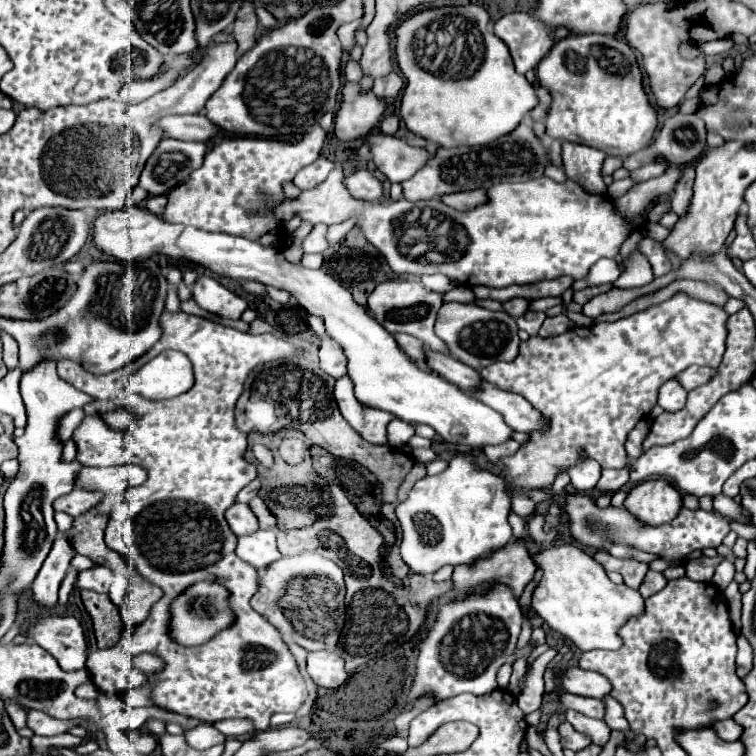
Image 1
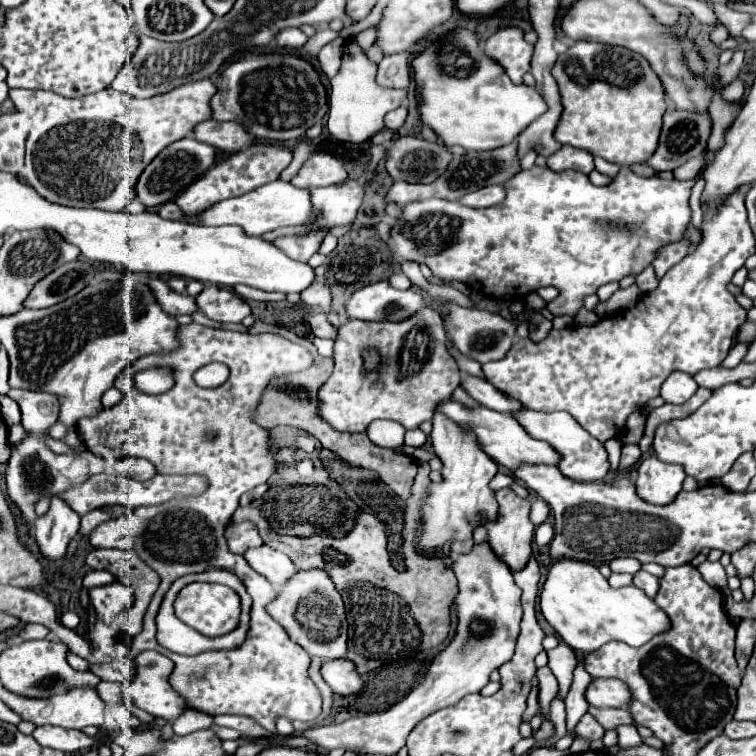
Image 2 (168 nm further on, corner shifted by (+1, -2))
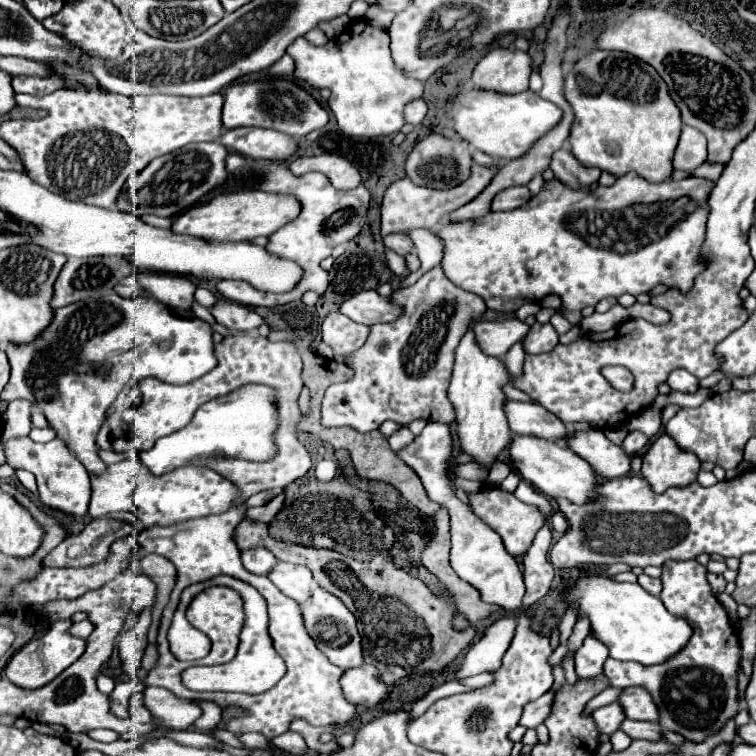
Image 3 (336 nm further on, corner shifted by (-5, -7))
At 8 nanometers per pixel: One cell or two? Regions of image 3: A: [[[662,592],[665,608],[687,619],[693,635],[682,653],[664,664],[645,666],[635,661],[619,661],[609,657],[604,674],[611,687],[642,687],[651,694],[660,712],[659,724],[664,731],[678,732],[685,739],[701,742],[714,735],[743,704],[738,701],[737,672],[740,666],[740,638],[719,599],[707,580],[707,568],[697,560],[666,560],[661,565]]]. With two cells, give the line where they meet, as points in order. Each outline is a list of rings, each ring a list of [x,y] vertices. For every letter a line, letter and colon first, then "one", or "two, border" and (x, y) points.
A: one

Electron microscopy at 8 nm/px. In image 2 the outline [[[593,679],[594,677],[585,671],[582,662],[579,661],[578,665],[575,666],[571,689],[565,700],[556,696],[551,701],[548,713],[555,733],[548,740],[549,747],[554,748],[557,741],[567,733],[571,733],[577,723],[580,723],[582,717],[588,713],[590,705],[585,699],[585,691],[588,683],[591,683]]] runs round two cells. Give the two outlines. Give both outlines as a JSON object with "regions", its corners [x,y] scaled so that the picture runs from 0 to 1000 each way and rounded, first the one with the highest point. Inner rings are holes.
{"regions":[[[[766,874],[761,881],[759,896],[753,913],[753,918],[747,923],[747,935],[750,939],[750,967],[753,970],[759,966],[763,956],[767,956],[774,944],[778,943],[778,935],[780,934],[774,925],[774,914],[778,903],[782,903],[786,896],[782,896],[774,884],[770,881],[770,876]]],[[[733,922],[731,927],[729,927],[729,931],[726,933],[728,938],[725,939],[728,952],[730,954],[733,959],[733,972],[729,975],[729,978],[725,979],[726,988],[734,987],[737,980],[742,976],[745,976],[750,970],[750,950],[749,950],[749,935],[747,935],[747,926],[739,925],[739,922]]]]}

